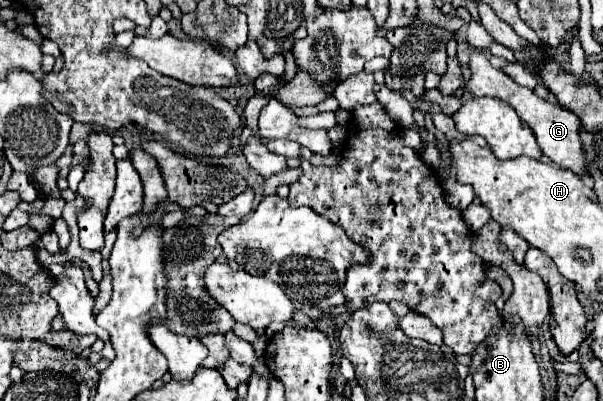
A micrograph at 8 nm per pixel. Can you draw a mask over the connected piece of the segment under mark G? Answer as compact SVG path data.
M483 51L471 53L469 67L471 67L471 79L465 83L465 91L469 91L473 97L487 95L487 97L495 97L495 99L509 103L517 111L521 121L533 129L543 155L547 155L555 165L559 165L563 169L571 169L577 175L587 173L583 151L581 151L581 139L579 139L579 125L581 123L579 123L579 117L575 113L567 111L565 107L561 107L557 103L549 103L549 101L537 97L531 89L521 87L515 81L511 81L501 69L495 69L489 63L487 53L483 53Z

